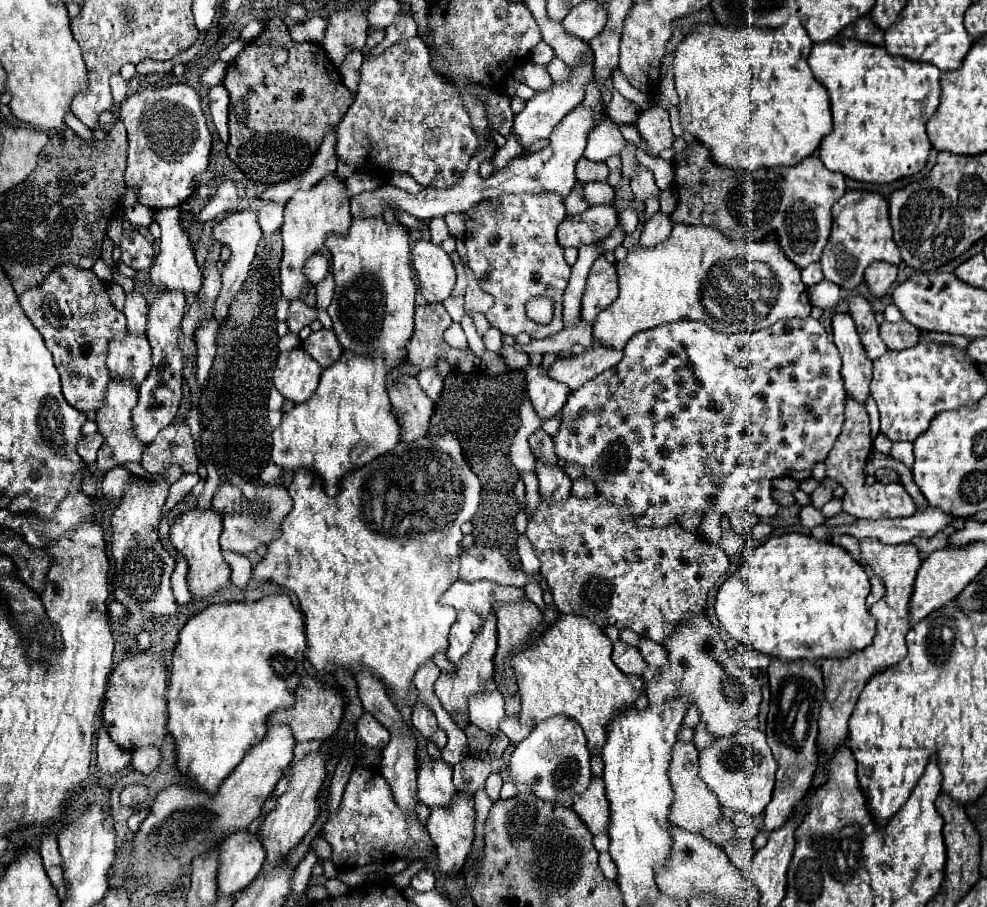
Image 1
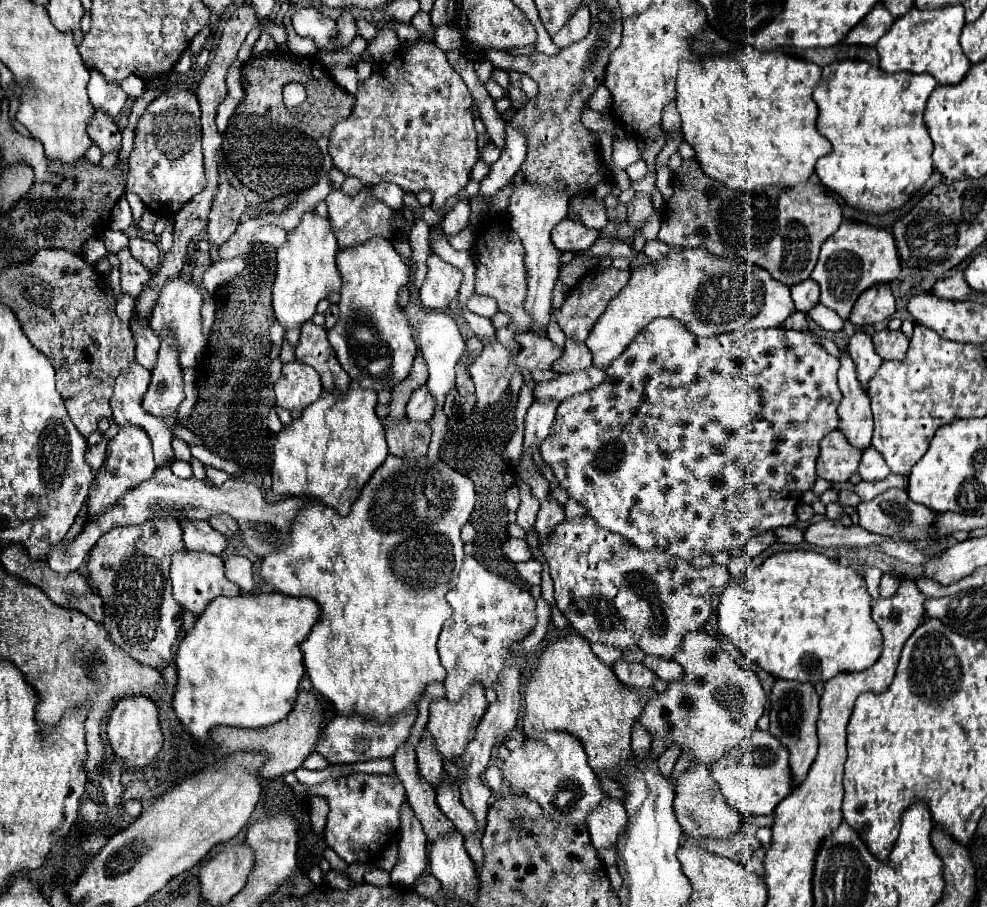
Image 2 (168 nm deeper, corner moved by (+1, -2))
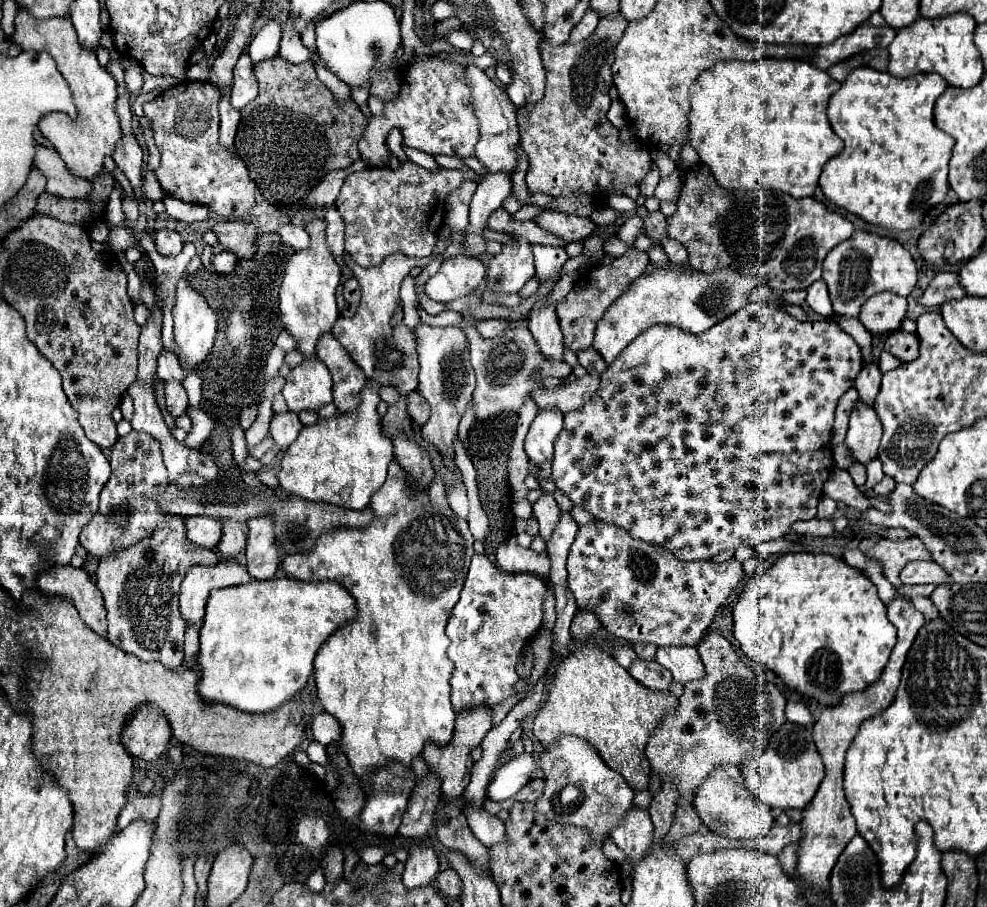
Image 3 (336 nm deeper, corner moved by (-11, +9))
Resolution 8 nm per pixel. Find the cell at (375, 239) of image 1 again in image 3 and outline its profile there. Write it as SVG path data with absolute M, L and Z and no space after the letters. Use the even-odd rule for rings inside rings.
M395 253L383 259L377 267L355 267L355 279L361 287L361 303L357 307L355 317L351 319L337 319L333 325L333 337L347 349L351 359L365 371L367 379L377 381L381 385L393 385L399 393L411 393L417 389L417 375L419 375L419 359L417 359L417 333L415 329L405 327L403 323L395 321L395 307L399 305L399 287L401 281L409 275L409 271L417 265L427 265L429 259L407 257L403 253ZM387 349L397 349L403 353L399 365L383 369L381 361Z

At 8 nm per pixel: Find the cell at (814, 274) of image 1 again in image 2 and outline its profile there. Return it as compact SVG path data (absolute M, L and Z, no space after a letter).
M809 278L791 288L791 298L795 302L795 310L807 314L809 308L813 308L813 304L819 302L819 286Z

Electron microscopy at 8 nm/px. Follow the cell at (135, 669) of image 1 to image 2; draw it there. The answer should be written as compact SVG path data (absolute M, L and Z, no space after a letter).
M145 696L119 700L113 706L107 722L107 738L115 756L121 758L127 768L143 768L151 764L163 746L163 734L159 728L159 710L155 702Z

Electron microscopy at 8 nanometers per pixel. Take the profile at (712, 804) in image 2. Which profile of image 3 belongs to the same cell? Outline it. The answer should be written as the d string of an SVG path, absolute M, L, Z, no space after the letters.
M719 765L719 767L715 767L703 779L703 783L695 789L693 805L695 805L695 811L701 817L701 821L713 833L723 835L723 837L731 837L735 841L763 837L763 835L769 833L769 829L775 823L773 815L771 815L771 809L745 789L741 771L735 765Z

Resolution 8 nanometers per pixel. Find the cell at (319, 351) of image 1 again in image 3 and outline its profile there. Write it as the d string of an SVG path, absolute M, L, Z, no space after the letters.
M323 333L317 341L317 359L321 359L333 375L333 403L341 413L349 413L359 405L359 391L367 377L359 365L341 349L331 333Z

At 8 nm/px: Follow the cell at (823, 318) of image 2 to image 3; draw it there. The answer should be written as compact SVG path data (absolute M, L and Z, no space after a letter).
M841 315L835 319L835 323L857 341L857 345L861 347L861 353L863 353L863 361L865 363L873 361L873 355L871 355L871 335L863 327L863 323L857 317L841 317Z

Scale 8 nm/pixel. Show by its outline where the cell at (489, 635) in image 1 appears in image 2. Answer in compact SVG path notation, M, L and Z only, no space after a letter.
M473 684L471 690L465 696L461 696L461 700L457 704L451 704L451 702L447 702L443 698L431 702L431 706L429 706L427 732L433 738L435 748L437 748L439 756L441 756L441 760L445 764L447 762L453 762L459 756L463 756L467 744L475 736L475 728L477 728L481 716L485 714L485 710L487 710L487 700L485 700L485 688L481 684Z

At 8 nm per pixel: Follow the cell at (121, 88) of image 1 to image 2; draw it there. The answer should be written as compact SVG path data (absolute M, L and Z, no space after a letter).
M96 70L90 71L87 85L88 96L95 110L105 110L105 114L115 120L127 102L127 94L119 84L107 82L104 76Z

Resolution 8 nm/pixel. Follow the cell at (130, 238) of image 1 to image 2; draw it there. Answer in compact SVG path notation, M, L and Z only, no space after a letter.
M133 238L129 250L131 250L133 258L137 258L149 270L155 270L159 266L159 262L161 262L161 252L159 252L157 244L153 244L153 242L147 242L147 240L141 240L141 238Z

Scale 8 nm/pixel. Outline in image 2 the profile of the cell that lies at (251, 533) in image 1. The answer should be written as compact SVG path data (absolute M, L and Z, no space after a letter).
M181 520L183 528L183 542L187 550L199 550L199 552L209 552L209 554L221 554L231 542L225 540L225 536L209 526L209 522L189 522Z

